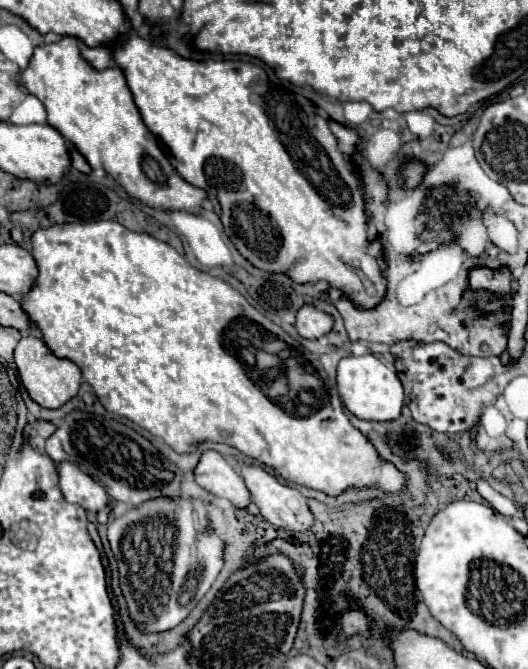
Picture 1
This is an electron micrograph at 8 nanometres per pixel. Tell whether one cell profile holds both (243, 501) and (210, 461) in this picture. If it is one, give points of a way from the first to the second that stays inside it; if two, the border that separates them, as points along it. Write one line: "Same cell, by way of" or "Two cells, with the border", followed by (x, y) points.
Same cell, by way of (231, 479)

